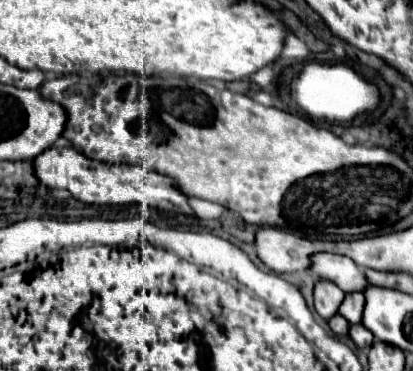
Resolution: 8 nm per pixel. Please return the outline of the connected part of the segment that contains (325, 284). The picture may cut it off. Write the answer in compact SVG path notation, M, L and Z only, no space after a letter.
M320 278L314 286L314 308L322 318L330 318L338 312L338 306L344 300L344 292L330 280Z

